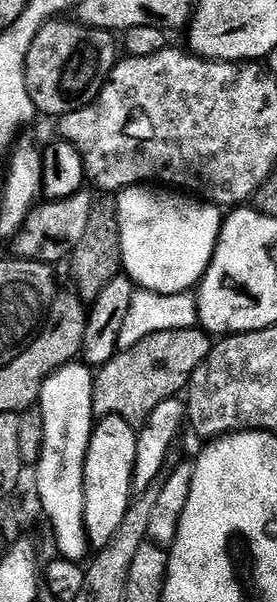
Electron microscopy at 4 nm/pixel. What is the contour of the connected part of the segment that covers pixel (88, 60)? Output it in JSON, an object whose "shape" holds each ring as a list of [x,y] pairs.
{"shape":[[[69,19],[52,20],[36,34],[36,42],[32,42],[32,50],[28,50],[26,59],[26,89],[32,98],[37,111],[43,116],[61,118],[88,106],[100,94],[100,90],[110,79],[110,72],[120,59],[120,44],[115,33],[105,32],[99,28],[85,28],[83,24],[71,22]]]}

